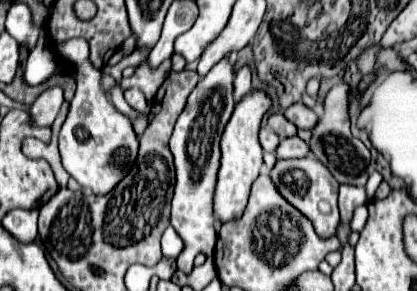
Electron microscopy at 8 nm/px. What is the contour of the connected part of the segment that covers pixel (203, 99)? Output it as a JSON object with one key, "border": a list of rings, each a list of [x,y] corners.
{"border":[[[227,59],[219,61],[203,81],[189,95],[187,107],[177,119],[175,131],[171,135],[169,147],[175,157],[177,185],[171,201],[171,225],[183,239],[183,253],[177,257],[177,269],[189,273],[193,269],[193,259],[203,253],[211,255],[217,241],[215,215],[213,215],[213,193],[219,169],[219,139],[233,113],[233,67]]]}

